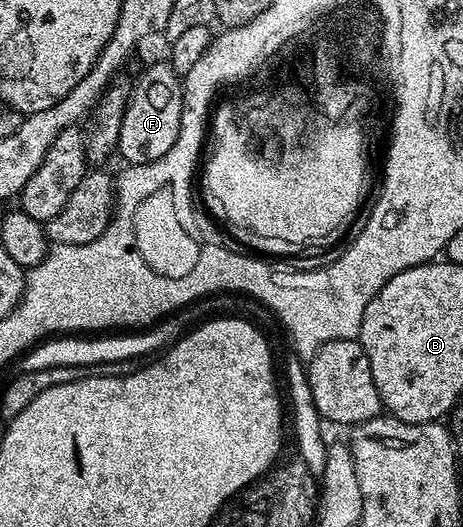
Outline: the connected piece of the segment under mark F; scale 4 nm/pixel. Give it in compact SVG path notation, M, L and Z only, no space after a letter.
M170 63L155 64L152 68L147 68L139 76L139 81L134 81L131 97L125 110L125 118L121 122L119 131L119 143L117 145L118 155L123 155L127 159L128 165L148 164L165 154L177 142L177 134L181 126L181 110L183 109L183 86L181 77L171 69Z

